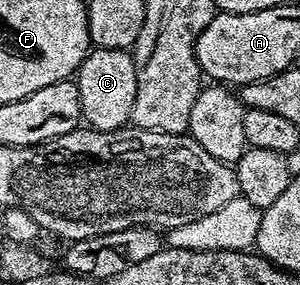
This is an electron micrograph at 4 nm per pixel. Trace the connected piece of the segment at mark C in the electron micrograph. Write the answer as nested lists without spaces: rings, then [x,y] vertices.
[[[101,47],[89,50],[74,76],[74,82],[80,98],[80,113],[87,126],[95,131],[117,131],[131,120],[138,89],[136,60],[131,50]]]

